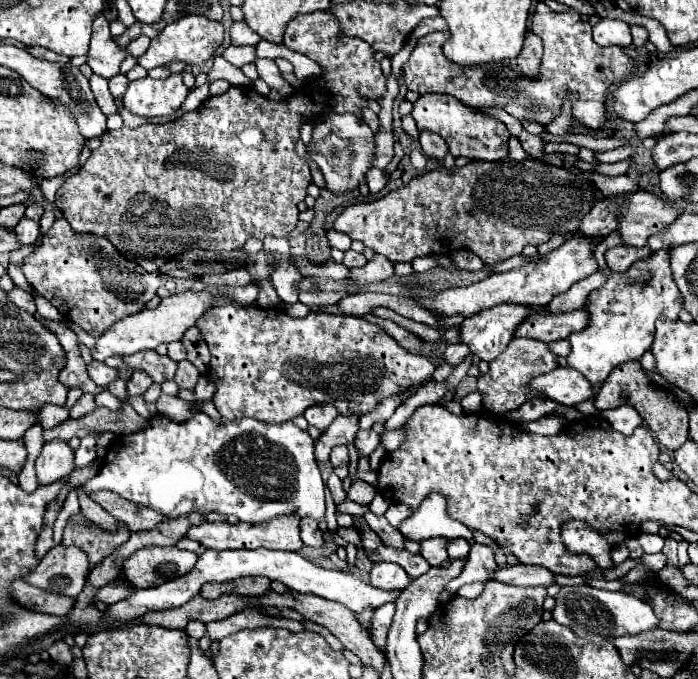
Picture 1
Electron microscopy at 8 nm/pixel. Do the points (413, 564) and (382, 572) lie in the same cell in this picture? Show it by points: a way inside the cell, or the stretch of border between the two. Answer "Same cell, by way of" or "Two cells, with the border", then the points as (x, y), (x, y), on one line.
Two cells, with the border (374, 562), (385, 561), (398, 563), (398, 565), (401, 565), (406, 570), (406, 573), (408, 573), (408, 575), (411, 577), (411, 580)

